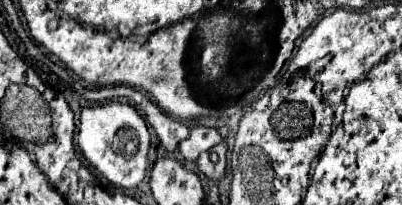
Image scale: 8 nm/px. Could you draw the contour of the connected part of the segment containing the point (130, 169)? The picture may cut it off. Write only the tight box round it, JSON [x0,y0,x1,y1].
[79,102,151,188]

